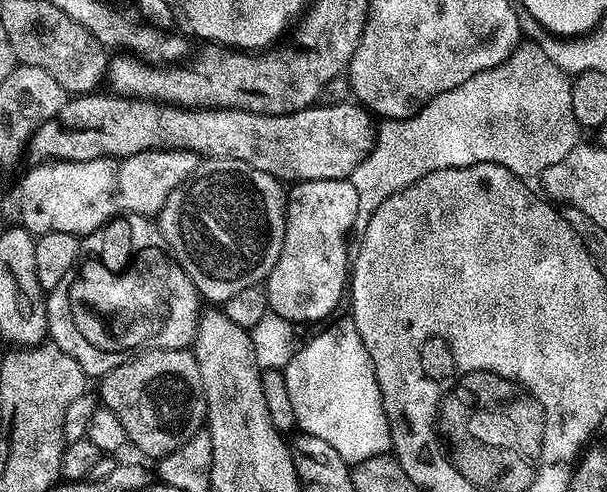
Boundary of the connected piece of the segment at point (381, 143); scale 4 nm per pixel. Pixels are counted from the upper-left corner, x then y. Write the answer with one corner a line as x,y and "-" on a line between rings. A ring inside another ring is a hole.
525,43
517,48
499,67
491,67
446,93
440,93
423,106
414,117
404,117
401,121
382,120
376,126
377,138
373,149
347,179
355,187
357,214
353,220
352,232
364,233
369,217
383,202
391,199
399,191
411,187
419,179
440,169
462,169
479,163
495,163
507,167
514,177
522,179
540,178
547,167
567,159
579,144
579,126
575,111
571,111
570,74
564,73
536,44

